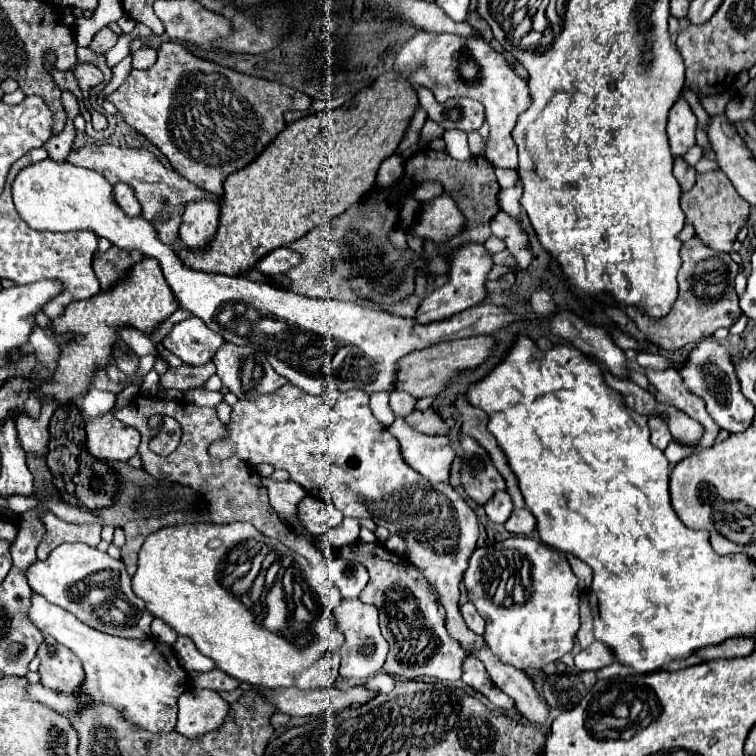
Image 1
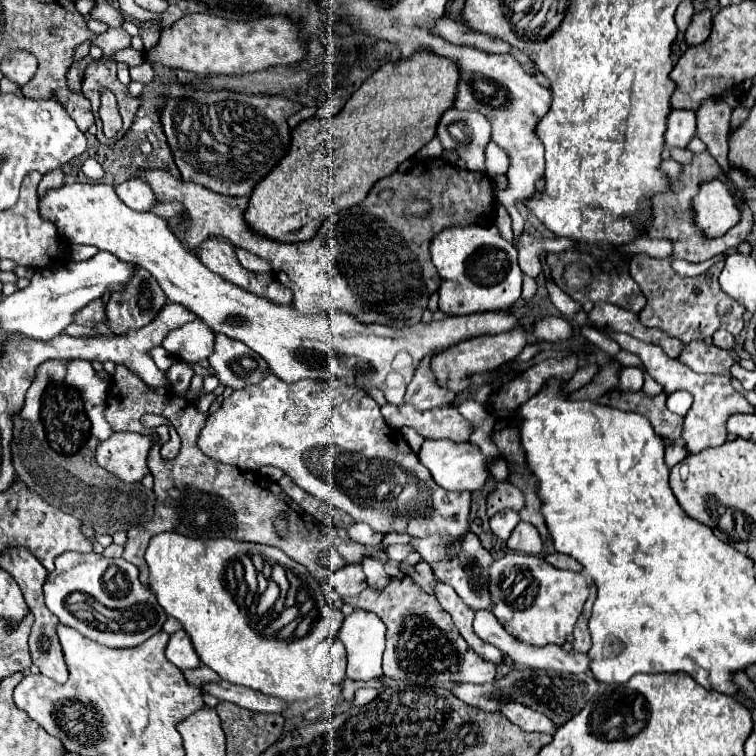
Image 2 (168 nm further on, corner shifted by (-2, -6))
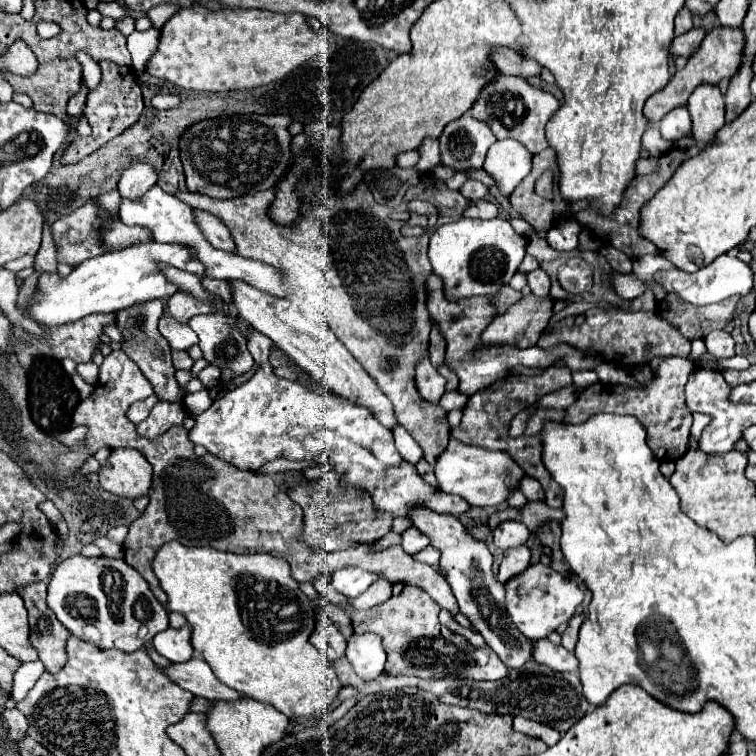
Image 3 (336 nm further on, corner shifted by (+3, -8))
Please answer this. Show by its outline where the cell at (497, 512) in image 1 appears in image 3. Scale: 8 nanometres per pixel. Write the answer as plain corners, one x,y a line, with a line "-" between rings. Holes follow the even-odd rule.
505,521
501,523
495,531
493,531
493,539
495,539
495,545
501,549
501,551
507,551
507,549
513,549
513,547
521,547
527,543
529,539
529,529
519,523
519,521

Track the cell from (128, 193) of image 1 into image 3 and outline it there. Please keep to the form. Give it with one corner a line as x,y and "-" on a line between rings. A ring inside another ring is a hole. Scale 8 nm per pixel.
133,163
123,171
119,179
119,193
121,197
139,199
155,183
157,183
157,173
149,163

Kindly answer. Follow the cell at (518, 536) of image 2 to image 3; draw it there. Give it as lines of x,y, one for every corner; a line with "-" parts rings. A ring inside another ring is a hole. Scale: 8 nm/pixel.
525,545
505,551
505,557
503,557
501,567
499,567
497,581
501,581
505,585
505,581
509,581
509,577
515,577
517,573
525,571
529,567
529,561
531,561
531,553

